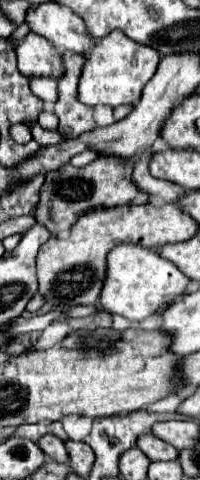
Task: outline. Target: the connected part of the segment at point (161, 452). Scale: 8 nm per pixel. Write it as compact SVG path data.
M143 434L143 436L139 436L137 448L139 448L149 460L177 460L177 456L179 456L179 452L177 452L171 444L167 444L167 442L163 442L163 440L155 438L153 434Z

